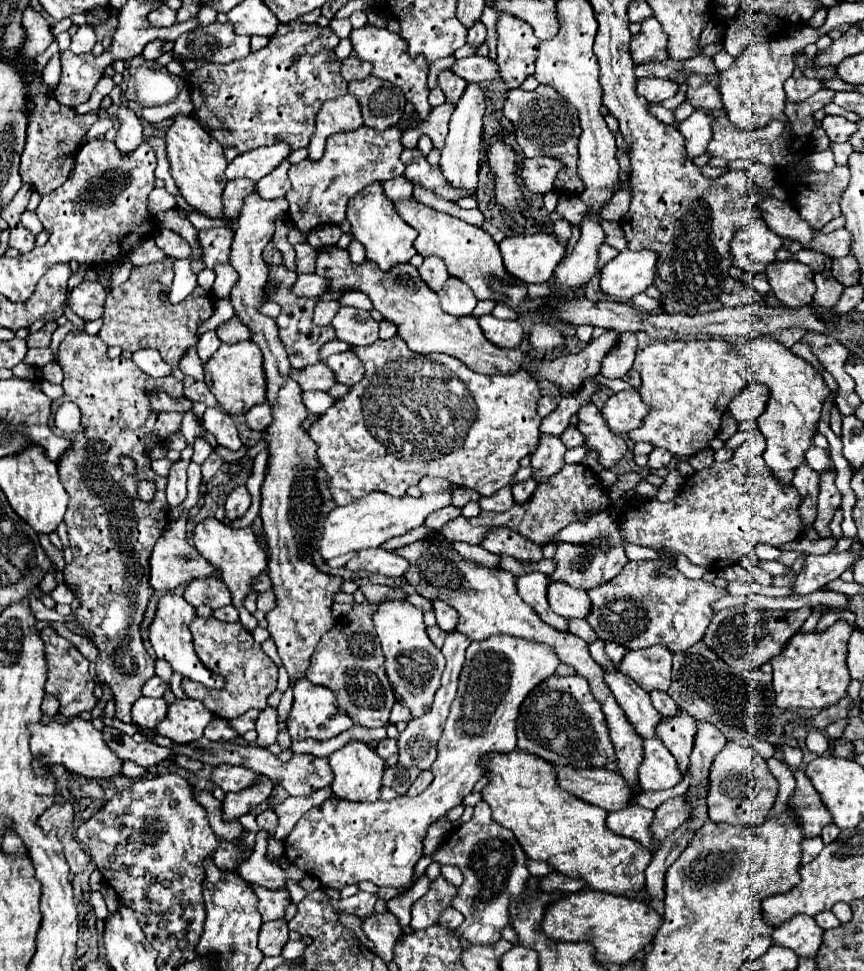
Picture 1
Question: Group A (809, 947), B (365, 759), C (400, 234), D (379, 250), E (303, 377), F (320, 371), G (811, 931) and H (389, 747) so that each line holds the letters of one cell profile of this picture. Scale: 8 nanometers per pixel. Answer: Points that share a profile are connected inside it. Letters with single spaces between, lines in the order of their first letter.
A G
B
C D
E F
H

